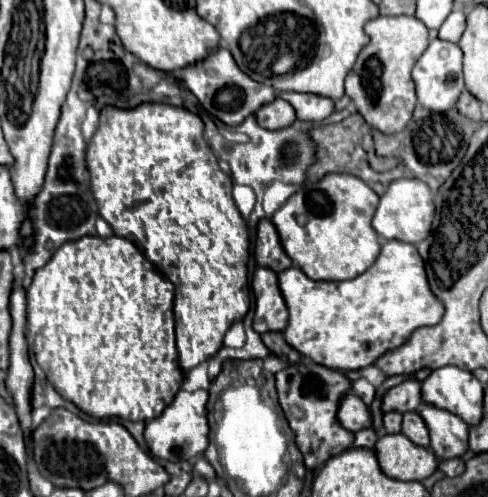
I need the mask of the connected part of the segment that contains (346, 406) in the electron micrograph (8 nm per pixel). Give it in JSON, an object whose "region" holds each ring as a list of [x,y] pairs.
{"region":[[[346,394],[342,398],[340,410],[338,410],[338,420],[350,432],[358,432],[358,430],[372,426],[370,410],[356,394]]]}

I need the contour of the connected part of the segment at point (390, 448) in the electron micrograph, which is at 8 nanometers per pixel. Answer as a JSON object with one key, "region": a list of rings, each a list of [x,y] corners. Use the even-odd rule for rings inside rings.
{"region":[[[384,434],[374,446],[380,470],[394,480],[424,480],[436,468],[436,456],[412,444],[404,434]]]}

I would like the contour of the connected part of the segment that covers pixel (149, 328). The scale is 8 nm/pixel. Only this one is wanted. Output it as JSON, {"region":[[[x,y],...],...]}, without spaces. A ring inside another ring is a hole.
{"region":[[[84,236],[80,240],[74,242],[64,242],[50,258],[50,262],[42,268],[36,270],[32,284],[26,292],[26,304],[28,304],[28,336],[32,338],[32,350],[36,356],[38,366],[44,370],[46,380],[52,384],[52,388],[68,402],[74,402],[82,412],[86,412],[88,416],[94,418],[130,418],[130,420],[142,420],[148,422],[156,416],[160,416],[160,412],[164,412],[164,408],[174,400],[176,392],[182,386],[184,380],[184,372],[178,364],[178,350],[176,350],[175,338],[175,320],[172,314],[172,300],[174,300],[174,284],[170,280],[166,280],[162,274],[158,274],[158,270],[154,268],[154,264],[150,260],[146,260],[146,256],[126,238],[120,236],[110,236],[110,238],[100,238],[100,236]]]}

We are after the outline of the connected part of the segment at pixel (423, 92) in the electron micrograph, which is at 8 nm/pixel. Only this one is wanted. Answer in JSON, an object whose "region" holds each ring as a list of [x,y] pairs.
{"region":[[[432,40],[426,52],[420,56],[412,70],[412,80],[416,84],[416,96],[418,102],[432,110],[432,112],[448,112],[456,106],[456,100],[460,92],[464,90],[464,80],[462,80],[462,52],[456,44],[444,42],[444,40]]]}

